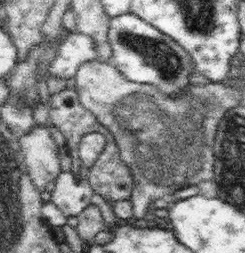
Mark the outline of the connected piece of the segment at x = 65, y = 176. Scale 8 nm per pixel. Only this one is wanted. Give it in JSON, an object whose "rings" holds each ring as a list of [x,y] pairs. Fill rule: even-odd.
{"rings":[[[84,165],[79,176],[75,176],[72,171],[63,171],[57,177],[55,189],[50,192],[51,202],[65,218],[77,216],[90,205],[94,192],[86,176],[87,167]]]}

